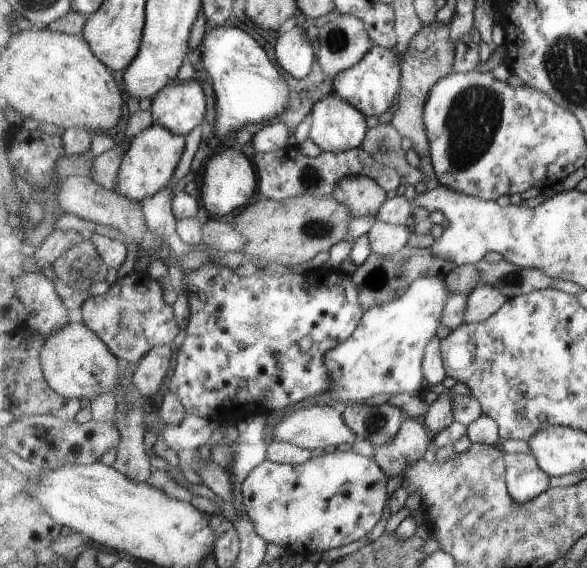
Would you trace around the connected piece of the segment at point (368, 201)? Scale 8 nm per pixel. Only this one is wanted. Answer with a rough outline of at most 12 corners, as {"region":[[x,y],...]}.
{"region":[[369,176],[341,178],[334,198],[377,217],[387,192]]}

